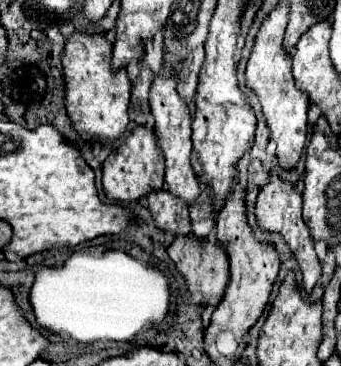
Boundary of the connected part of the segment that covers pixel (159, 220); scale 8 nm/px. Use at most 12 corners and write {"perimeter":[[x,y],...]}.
{"perimeter":[[165,189],[147,197],[155,227],[189,235],[189,207]]}

